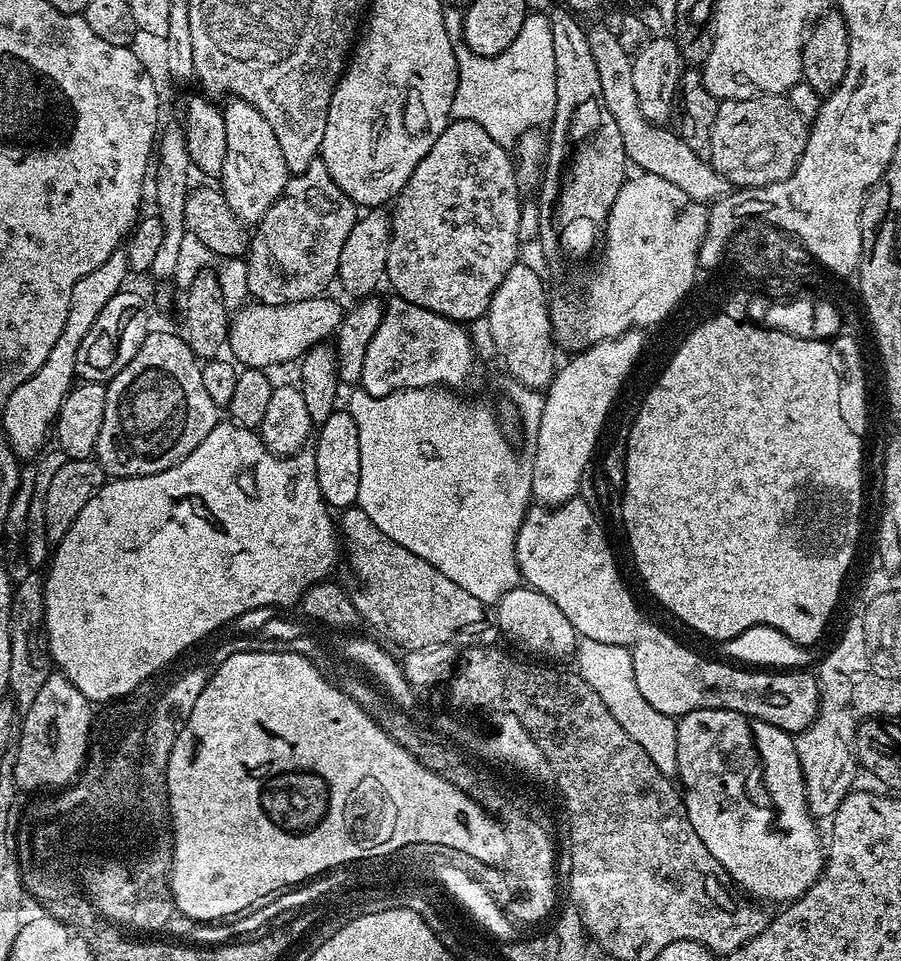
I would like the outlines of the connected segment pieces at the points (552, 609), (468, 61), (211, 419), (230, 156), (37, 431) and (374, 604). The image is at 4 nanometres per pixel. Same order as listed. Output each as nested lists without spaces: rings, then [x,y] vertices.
[[[517,586],[498,601],[494,611],[505,638],[510,643],[517,644],[522,651],[529,652],[524,653],[529,657],[539,658],[544,662],[571,661],[575,657],[577,630],[574,626],[570,626],[570,618],[566,618],[566,614],[562,614],[562,610],[558,610],[558,606],[554,606],[554,602],[546,598],[546,594],[527,586]]]
[[[529,13],[518,37],[504,52],[494,56],[474,53],[464,38],[463,15],[445,15],[457,65],[452,117],[478,123],[503,148],[513,149],[531,131],[549,125],[557,102],[557,70],[554,63],[554,36],[551,17]]]
[[[149,331],[138,354],[106,384],[106,410],[94,460],[112,478],[158,474],[186,458],[218,423],[218,408],[206,394],[202,364],[183,335]]]
[[[232,98],[227,103],[222,108],[226,122],[226,162],[220,171],[218,184],[230,210],[234,210],[244,225],[256,226],[282,194],[290,173],[270,122],[266,122],[250,102]]]
[[[118,250],[98,266],[98,270],[90,270],[86,278],[78,278],[74,282],[74,290],[70,290],[70,310],[66,314],[66,326],[62,326],[62,334],[58,334],[58,342],[54,342],[50,354],[46,354],[46,362],[38,366],[38,370],[2,405],[4,412],[3,439],[12,447],[12,453],[21,461],[28,462],[40,452],[44,439],[49,439],[56,423],[56,416],[64,397],[74,387],[76,363],[78,362],[78,346],[82,346],[82,338],[86,338],[90,326],[94,326],[94,318],[102,314],[102,306],[114,298],[125,287],[124,279],[130,276],[127,251]]]
[[[359,506],[343,509],[338,516],[338,532],[342,537],[342,544],[349,548],[348,568],[356,579],[356,589],[351,589],[350,595],[354,606],[358,610],[361,621],[373,628],[375,635],[389,645],[397,644],[400,650],[413,652],[423,648],[433,648],[439,644],[455,641],[456,635],[463,628],[472,628],[484,620],[486,605],[474,594],[462,590],[458,582],[450,582],[442,570],[430,566],[426,558],[418,558],[418,554],[410,554],[406,546],[398,546],[394,538],[386,538],[374,522],[370,522],[370,514],[366,514]]]

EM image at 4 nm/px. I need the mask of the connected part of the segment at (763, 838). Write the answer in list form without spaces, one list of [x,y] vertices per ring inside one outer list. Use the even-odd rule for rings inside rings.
[[[725,708],[694,710],[679,717],[676,726],[677,773],[684,791],[684,805],[690,826],[694,826],[706,850],[718,858],[733,885],[740,890],[745,888],[749,892],[745,893],[757,901],[769,900],[775,906],[784,906],[805,896],[824,870],[826,848],[822,836],[820,840],[816,833],[817,821],[809,812],[793,733]]]

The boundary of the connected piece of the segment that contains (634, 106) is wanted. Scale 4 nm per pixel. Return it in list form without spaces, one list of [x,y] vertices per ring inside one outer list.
[[[593,27],[588,37],[590,38],[590,51],[593,52],[594,62],[598,66],[598,78],[602,81],[602,96],[606,98],[606,106],[610,106],[610,114],[614,114],[614,122],[618,122],[618,134],[622,134],[622,142],[629,161],[635,167],[637,164],[640,167],[637,169],[643,170],[649,176],[666,178],[666,182],[674,182],[678,190],[690,194],[690,198],[694,198],[705,206],[711,205],[733,191],[732,183],[722,174],[718,174],[718,170],[714,170],[711,163],[701,153],[690,150],[690,146],[686,146],[686,142],[682,139],[673,136],[672,140],[671,134],[666,130],[667,127],[652,123],[646,118],[646,114],[642,114],[642,106],[638,106],[638,93],[634,90],[632,57],[626,54],[626,50],[622,50],[622,42],[618,42],[615,31],[611,27],[609,29]]]

